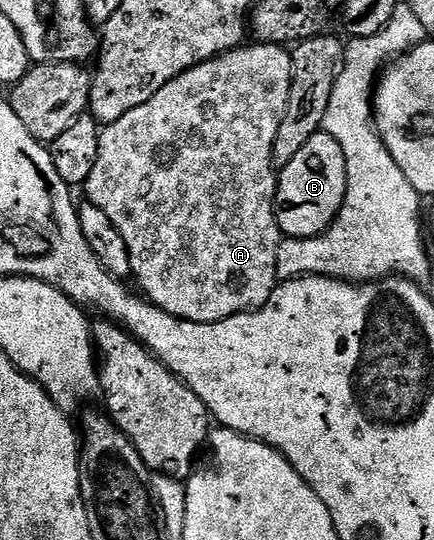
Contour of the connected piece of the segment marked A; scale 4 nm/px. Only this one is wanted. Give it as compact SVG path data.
M250 43L196 63L162 85L162 89L158 89L158 93L154 93L154 97L150 97L146 105L138 105L138 109L130 109L126 117L118 117L118 121L107 124L100 132L98 161L94 161L94 170L90 172L86 184L87 202L98 205L98 209L102 209L102 213L106 213L110 221L114 221L114 229L122 233L122 241L126 241L126 249L130 249L131 278L140 282L139 290L148 302L191 323L217 323L226 317L240 315L243 311L254 311L257 307L266 305L278 285L276 262L282 236L276 220L278 171L272 166L272 150L274 137L278 137L278 125L282 125L282 117L286 117L286 105L290 101L292 53L287 46L279 43Z

